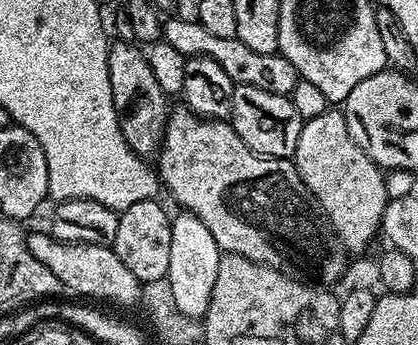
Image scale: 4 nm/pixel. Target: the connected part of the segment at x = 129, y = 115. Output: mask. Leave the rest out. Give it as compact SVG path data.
M118 39L108 47L109 86L113 86L113 106L117 110L117 118L125 142L129 142L133 154L144 158L155 158L158 157L163 146L163 131L167 129L169 107L167 108L167 96L163 93L163 84L155 77L155 72L142 51L146 52L138 43L127 43Z

